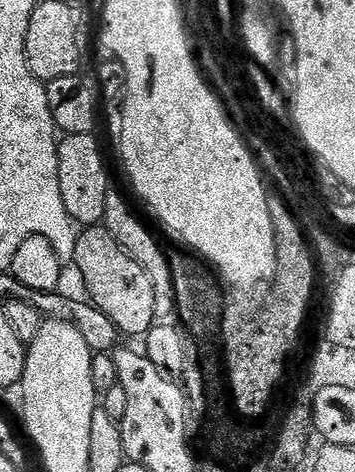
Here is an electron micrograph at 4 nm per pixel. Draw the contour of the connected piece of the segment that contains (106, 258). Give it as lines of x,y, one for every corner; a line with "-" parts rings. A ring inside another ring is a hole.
88,227
80,234
73,267
74,270
79,270
79,275
91,294
90,302
101,313
105,313
119,333
124,336
127,334
143,337
156,326
155,294
145,269
141,269
141,265
137,265
137,261
133,261
133,257
129,257
125,249
121,249
121,245
117,245
117,241
108,233
106,227

